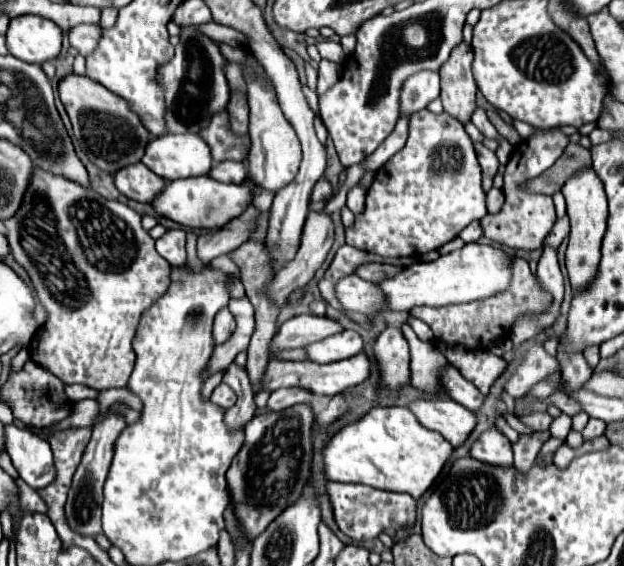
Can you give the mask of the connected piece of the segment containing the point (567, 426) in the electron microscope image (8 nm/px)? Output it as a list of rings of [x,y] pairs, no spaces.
[[[562,413],[559,417],[555,418],[551,423],[549,431],[551,436],[560,438],[563,442],[566,441],[566,437],[571,429],[572,417]]]

